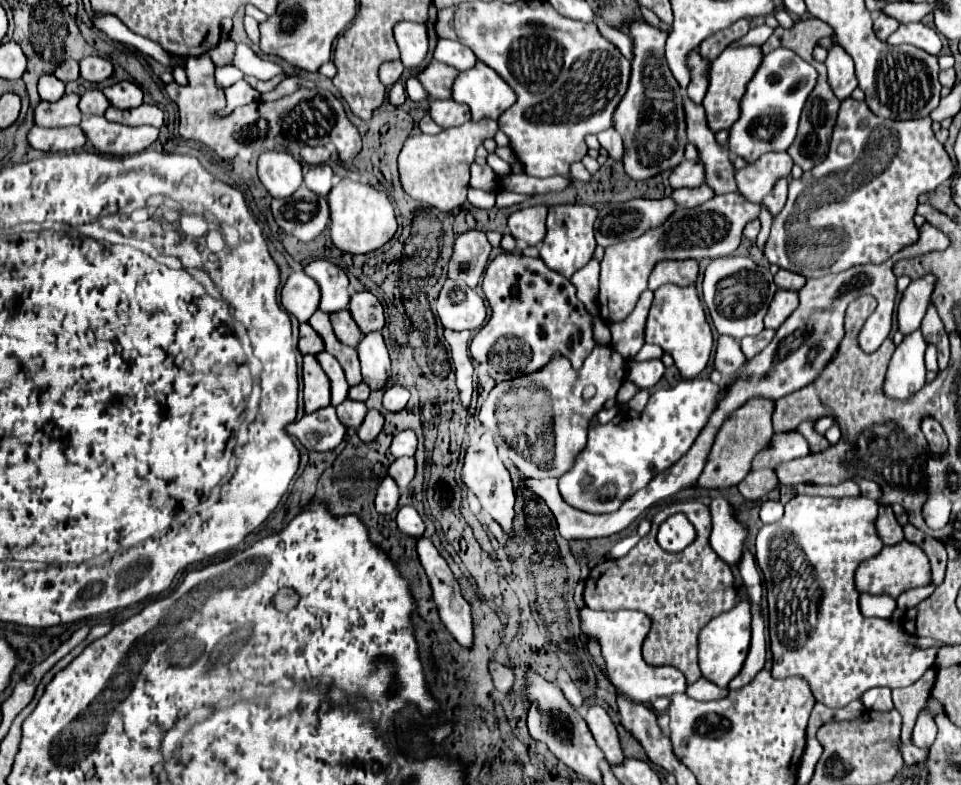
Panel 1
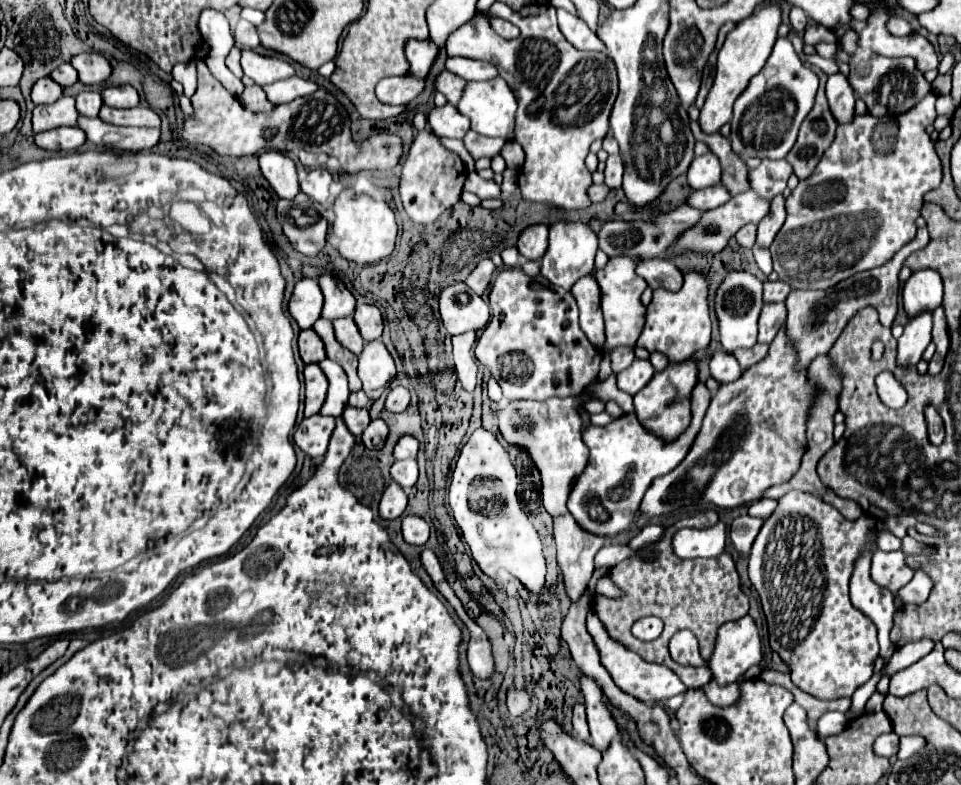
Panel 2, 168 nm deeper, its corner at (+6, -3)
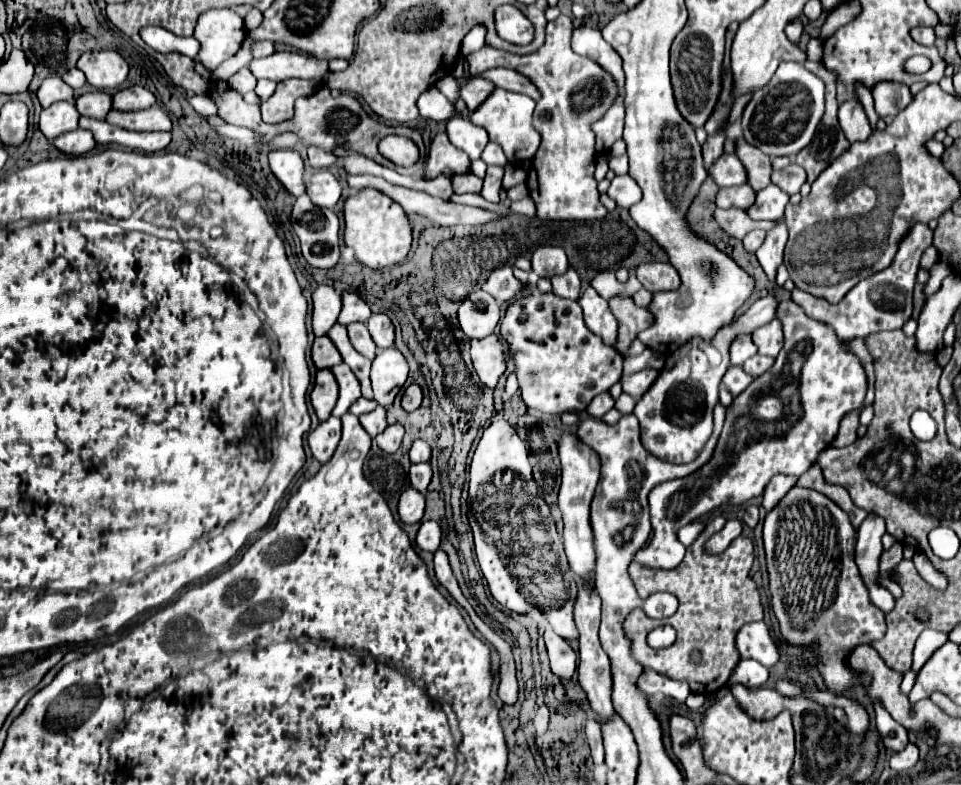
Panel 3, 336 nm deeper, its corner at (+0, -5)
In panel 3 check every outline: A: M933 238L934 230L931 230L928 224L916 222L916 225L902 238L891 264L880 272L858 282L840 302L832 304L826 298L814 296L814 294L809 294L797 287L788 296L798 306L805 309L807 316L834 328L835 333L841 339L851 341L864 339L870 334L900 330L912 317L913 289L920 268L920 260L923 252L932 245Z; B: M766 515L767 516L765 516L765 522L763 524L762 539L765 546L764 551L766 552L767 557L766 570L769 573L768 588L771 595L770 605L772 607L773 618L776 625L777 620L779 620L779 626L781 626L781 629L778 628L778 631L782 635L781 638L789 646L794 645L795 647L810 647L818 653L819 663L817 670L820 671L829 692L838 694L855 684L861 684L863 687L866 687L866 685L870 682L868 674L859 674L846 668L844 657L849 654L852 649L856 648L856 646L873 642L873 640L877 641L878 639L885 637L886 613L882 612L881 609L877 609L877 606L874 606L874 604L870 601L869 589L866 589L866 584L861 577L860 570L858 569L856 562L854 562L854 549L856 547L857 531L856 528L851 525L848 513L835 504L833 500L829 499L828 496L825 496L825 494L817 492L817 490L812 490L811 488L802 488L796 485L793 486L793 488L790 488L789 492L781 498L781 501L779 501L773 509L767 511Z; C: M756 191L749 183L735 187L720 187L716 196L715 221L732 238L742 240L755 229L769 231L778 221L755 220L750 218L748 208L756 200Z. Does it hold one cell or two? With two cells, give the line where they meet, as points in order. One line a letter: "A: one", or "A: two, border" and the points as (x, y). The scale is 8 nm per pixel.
A: one
B: one
C: two, border (717, 209), (734, 206), (747, 210)

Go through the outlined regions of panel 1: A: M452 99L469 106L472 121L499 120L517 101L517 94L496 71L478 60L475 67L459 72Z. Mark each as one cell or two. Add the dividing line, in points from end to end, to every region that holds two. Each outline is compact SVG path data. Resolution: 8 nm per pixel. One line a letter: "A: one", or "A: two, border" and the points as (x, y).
A: one

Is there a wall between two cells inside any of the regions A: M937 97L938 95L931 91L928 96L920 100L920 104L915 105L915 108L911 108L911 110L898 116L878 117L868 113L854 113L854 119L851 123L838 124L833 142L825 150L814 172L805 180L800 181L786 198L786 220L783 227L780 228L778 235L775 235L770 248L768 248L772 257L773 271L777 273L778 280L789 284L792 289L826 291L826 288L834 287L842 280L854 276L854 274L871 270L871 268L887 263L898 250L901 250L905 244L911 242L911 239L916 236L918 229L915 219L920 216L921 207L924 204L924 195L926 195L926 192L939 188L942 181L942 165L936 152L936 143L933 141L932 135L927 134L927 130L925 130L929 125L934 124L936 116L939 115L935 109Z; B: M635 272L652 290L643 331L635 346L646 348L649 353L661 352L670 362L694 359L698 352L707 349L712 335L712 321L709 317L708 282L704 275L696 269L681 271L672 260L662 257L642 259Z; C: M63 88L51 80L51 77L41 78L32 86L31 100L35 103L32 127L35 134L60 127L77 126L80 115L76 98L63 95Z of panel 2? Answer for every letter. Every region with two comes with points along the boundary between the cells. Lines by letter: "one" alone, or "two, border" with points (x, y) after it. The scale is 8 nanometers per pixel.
A: one
B: two, border (684, 271), (683, 282), (678, 290), (658, 287), (652, 291)
C: two, border (62, 94), (51, 103), (35, 105)

